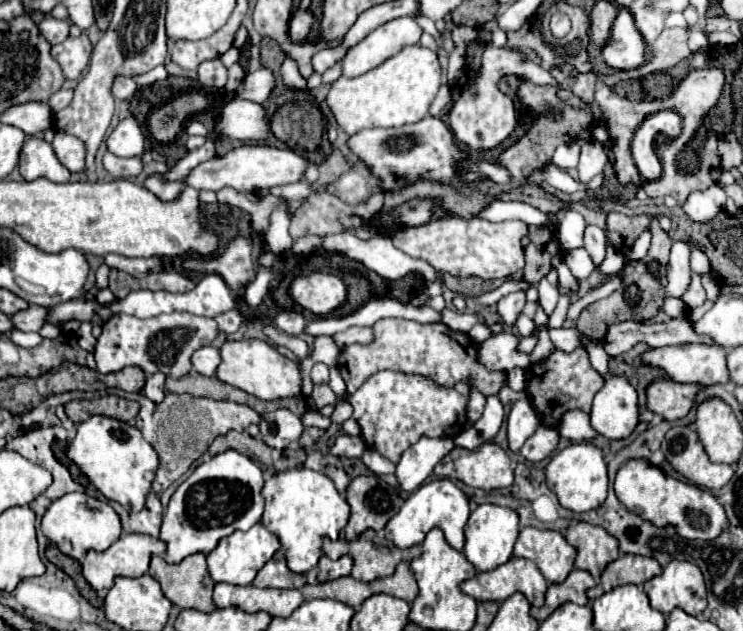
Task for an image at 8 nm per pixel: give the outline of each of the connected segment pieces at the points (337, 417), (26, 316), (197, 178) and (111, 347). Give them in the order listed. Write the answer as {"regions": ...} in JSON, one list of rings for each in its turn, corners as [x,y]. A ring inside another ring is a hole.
{"regions":[[[[339,401],[337,407],[335,407],[335,413],[331,415],[331,421],[333,421],[333,423],[343,423],[343,421],[347,421],[351,415],[353,415],[351,403],[349,403],[349,401]]],[[[29,307],[25,311],[17,311],[15,315],[11,315],[11,323],[13,329],[19,331],[39,331],[45,325],[45,311],[43,307]]],[[[241,145],[237,149],[231,149],[223,157],[213,157],[187,175],[185,181],[165,181],[159,173],[149,175],[143,185],[151,189],[155,195],[161,195],[161,199],[173,199],[177,197],[185,187],[193,187],[197,191],[207,189],[207,191],[221,191],[223,187],[233,187],[241,193],[251,193],[251,191],[267,191],[271,187],[281,187],[287,183],[297,183],[303,179],[303,171],[307,167],[307,159],[301,157],[299,153],[291,149],[277,149],[269,145]]],[[[117,313],[103,323],[103,331],[95,345],[95,361],[99,373],[113,373],[125,367],[141,367],[145,375],[153,375],[157,371],[167,377],[179,379],[191,371],[189,355],[197,351],[197,347],[209,345],[219,335],[215,319],[199,317],[191,313],[161,313],[159,317],[137,319],[133,315]]]]}

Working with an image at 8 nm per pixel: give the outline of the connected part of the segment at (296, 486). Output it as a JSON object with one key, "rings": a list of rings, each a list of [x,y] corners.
{"rings":[[[295,467],[275,473],[265,481],[261,495],[265,497],[265,511],[261,523],[273,531],[285,551],[287,567],[295,573],[313,569],[321,557],[323,537],[337,539],[345,523],[349,521],[349,505],[337,493],[333,481],[307,467]]]}

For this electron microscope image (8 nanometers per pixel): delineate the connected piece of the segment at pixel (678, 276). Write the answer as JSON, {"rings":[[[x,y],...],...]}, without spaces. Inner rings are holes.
{"rings":[[[673,243],[669,263],[667,263],[667,295],[669,297],[683,297],[691,283],[691,267],[689,267],[691,249],[687,243]]]}

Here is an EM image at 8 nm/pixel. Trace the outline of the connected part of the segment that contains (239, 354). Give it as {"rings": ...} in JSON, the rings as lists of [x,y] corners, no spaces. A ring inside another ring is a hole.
{"rings":[[[261,339],[225,341],[219,353],[221,353],[221,363],[217,367],[217,379],[221,379],[223,383],[235,385],[245,393],[255,395],[263,401],[301,395],[301,375],[297,363],[281,355],[275,345]]]}

